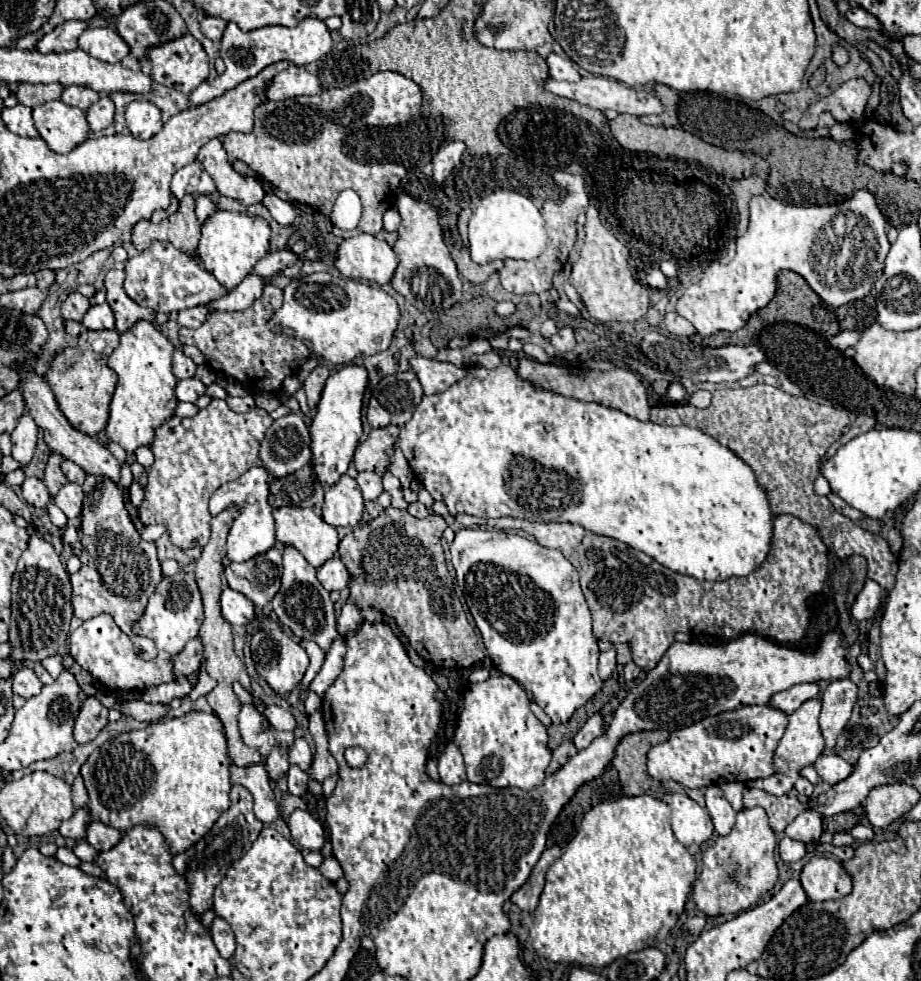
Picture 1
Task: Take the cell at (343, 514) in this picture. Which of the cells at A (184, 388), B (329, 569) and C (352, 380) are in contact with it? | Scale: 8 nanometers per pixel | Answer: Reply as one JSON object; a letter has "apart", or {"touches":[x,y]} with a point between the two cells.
{"A":"apart","B":"apart","C":{"touches":[338,480]}}

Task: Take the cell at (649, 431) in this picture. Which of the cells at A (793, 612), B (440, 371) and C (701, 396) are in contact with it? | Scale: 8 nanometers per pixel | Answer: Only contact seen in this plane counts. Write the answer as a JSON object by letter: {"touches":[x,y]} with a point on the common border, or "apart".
{"A":{"touches":[628,545]},"B":{"touches":[448,386]},"C":"apart"}

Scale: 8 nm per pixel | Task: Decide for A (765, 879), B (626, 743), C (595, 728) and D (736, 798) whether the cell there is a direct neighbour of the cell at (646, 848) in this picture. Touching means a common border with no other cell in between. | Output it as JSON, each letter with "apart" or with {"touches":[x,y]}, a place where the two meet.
{"A":{"touches":[692,886]},"B":{"touches":[644,794]},"C":"apart","D":"apart"}

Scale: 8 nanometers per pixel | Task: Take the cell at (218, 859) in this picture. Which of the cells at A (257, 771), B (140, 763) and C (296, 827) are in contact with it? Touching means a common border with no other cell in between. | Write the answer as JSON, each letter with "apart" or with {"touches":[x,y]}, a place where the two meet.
{"A":{"touches":[253,801]},"B":{"touches":[212,824]},"C":"apart"}

